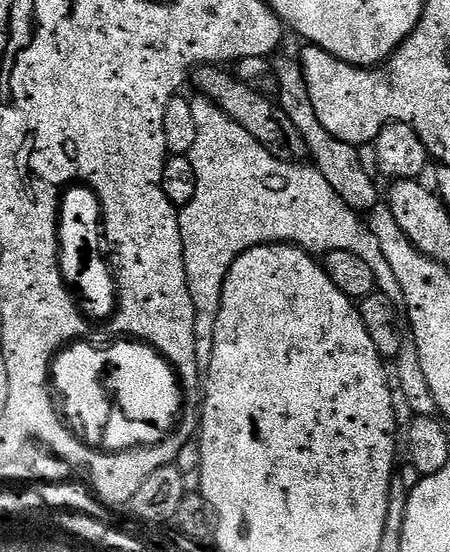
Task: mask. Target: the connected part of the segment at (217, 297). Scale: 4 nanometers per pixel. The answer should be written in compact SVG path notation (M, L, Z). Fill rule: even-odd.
M200 105L195 108L198 123L198 139L194 143L190 154L192 164L194 165L194 173L198 177L198 189L196 190L194 201L187 203L180 211L180 228L182 229L182 241L184 242L184 260L186 261L186 273L188 274L188 288L192 294L194 309L196 310L196 346L201 356L208 357L212 353L212 346L214 345L212 334L216 331L216 318L222 305L226 277L230 273L234 261L238 261L238 257L242 257L242 253L246 253L252 247L263 247L269 243L290 243L293 247L301 247L303 251L309 253L327 253L330 251L358 253L358 257L362 257L362 261L366 261L366 265L370 265L370 269L374 269L374 277L376 278L379 294L390 297L390 301L394 301L397 305L403 304L404 294L402 293L402 285L398 285L398 277L394 277L394 269L390 269L390 261L386 261L386 256L382 253L382 245L378 245L378 237L374 237L374 233L369 229L367 222L344 203L342 196L335 192L334 186L330 185L330 181L326 179L320 170L312 165L304 167L308 165L300 161L280 159L278 156L270 154L237 119L233 119L232 116L221 111L215 105L204 106L208 107L201 107Z

